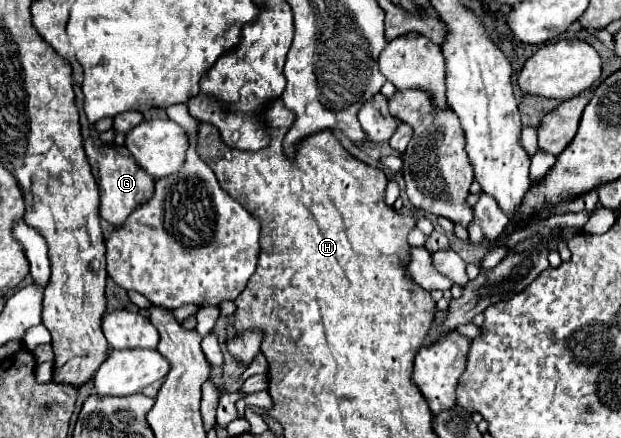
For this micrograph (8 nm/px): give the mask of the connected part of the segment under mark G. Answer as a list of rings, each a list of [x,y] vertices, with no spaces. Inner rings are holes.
[[[89,136],[85,140],[85,152],[87,152],[89,164],[91,164],[95,182],[99,186],[99,194],[101,194],[99,216],[113,226],[121,226],[125,218],[131,214],[131,210],[135,210],[137,206],[141,206],[143,202],[151,198],[155,180],[147,176],[147,172],[135,162],[135,158],[131,158],[129,150],[125,148],[119,148],[115,144],[103,144],[99,138]]]

